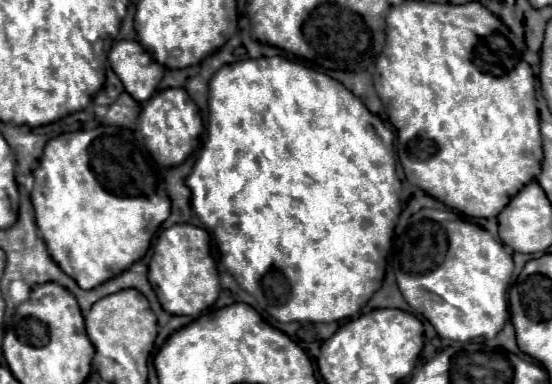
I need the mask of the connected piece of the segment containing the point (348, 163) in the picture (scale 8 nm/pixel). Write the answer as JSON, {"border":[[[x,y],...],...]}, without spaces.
{"border":[[[282,56],[240,60],[222,66],[210,80],[210,118],[208,118],[208,140],[194,164],[192,174],[186,184],[192,190],[192,208],[204,228],[212,234],[222,254],[222,262],[234,280],[250,292],[258,306],[280,322],[336,322],[356,316],[372,294],[380,288],[386,254],[395,236],[395,226],[400,216],[400,180],[396,176],[394,160],[394,134],[384,126],[384,122],[372,114],[360,98],[356,98],[338,80],[306,68],[302,64],[290,62]]]}

